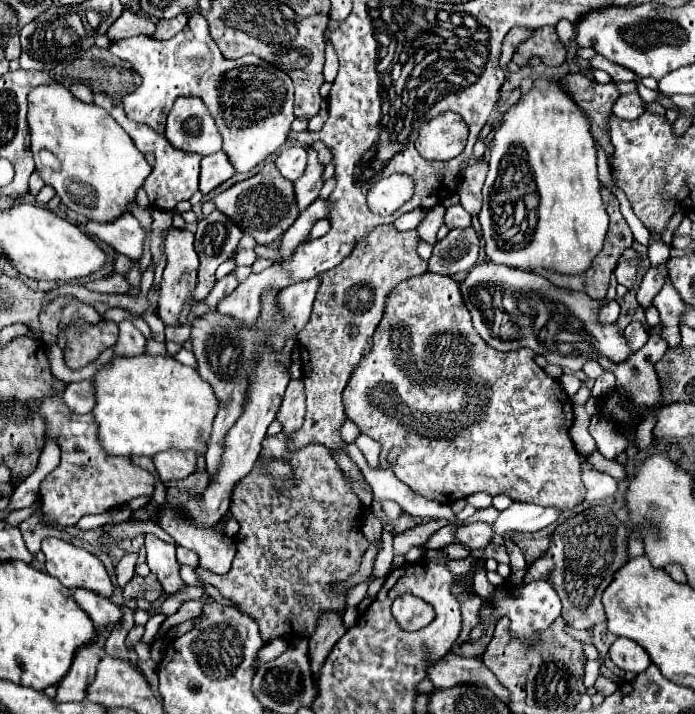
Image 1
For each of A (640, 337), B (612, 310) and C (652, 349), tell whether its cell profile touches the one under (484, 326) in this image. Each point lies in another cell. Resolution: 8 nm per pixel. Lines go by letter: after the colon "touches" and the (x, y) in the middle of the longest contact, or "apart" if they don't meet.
A: touches (628, 341)
B: touches (601, 321)
C: touches (615, 361)

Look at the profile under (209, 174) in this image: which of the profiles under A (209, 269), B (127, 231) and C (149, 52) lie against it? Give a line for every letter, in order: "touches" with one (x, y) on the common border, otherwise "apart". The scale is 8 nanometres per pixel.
A: apart
B: apart
C: touches (229, 160)

